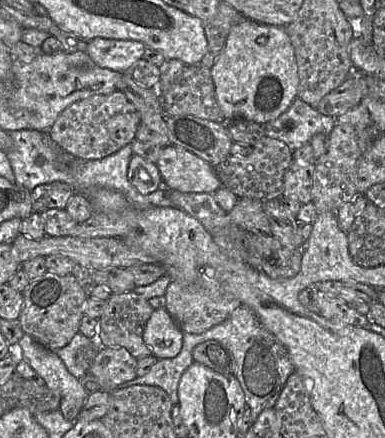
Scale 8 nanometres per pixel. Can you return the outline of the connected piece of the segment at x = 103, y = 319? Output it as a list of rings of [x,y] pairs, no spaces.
[[[133,291],[112,293],[107,300],[106,308],[99,318],[98,335],[102,346],[123,347],[137,359],[153,355],[151,349],[144,342],[143,333],[154,310],[146,298]]]

